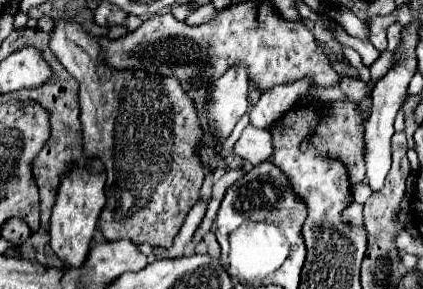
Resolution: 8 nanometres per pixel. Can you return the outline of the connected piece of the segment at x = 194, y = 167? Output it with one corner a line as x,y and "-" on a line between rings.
56,21
50,49
68,69
68,73
80,83
84,151
88,159
100,157
106,167
106,205
98,219
100,231
104,233
106,229
104,237
108,241
130,239
136,243
170,247
174,237
180,233
188,211
200,197
200,187
204,183
204,165
198,157
200,145
204,143
204,127
194,99
174,77
160,77
158,73
144,71
112,71
98,63
100,49
94,37
84,33
76,23

